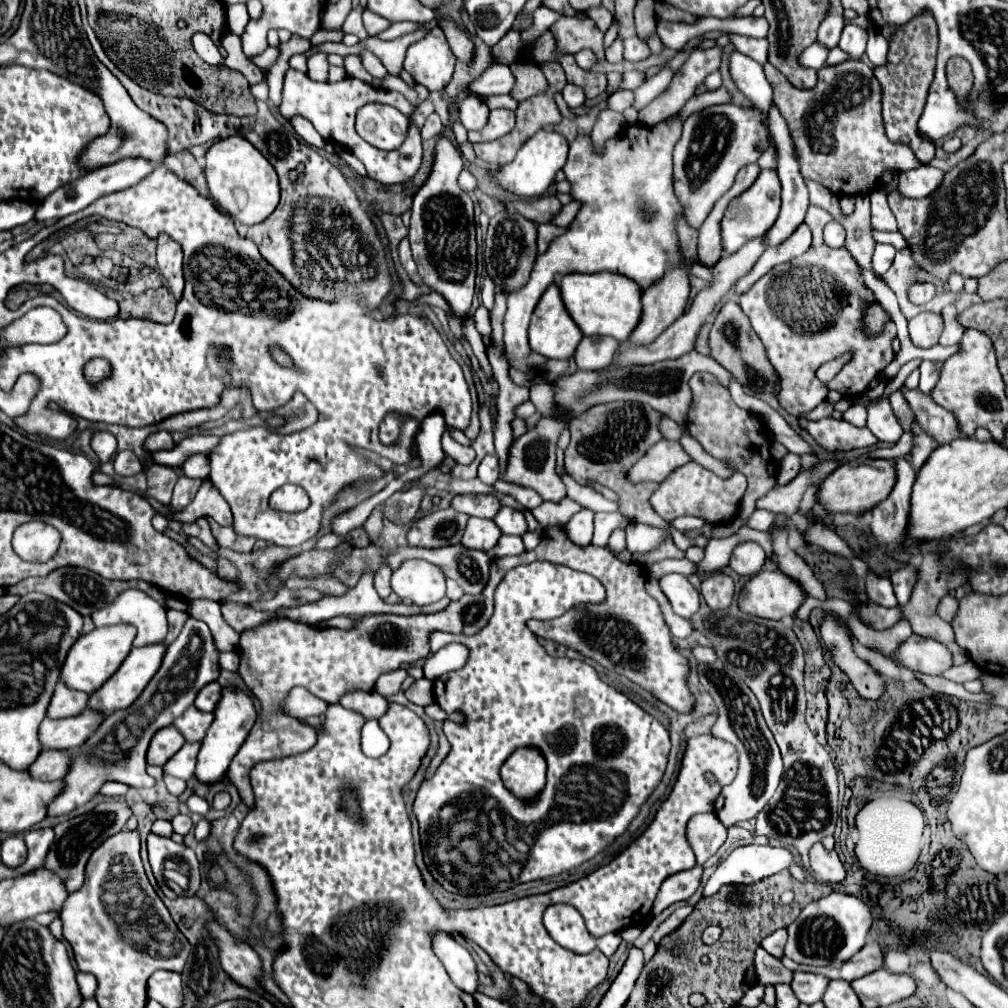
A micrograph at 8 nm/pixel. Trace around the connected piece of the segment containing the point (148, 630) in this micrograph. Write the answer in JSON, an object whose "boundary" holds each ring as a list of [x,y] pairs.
{"boundary":[[[124,591],[118,599],[94,611],[94,627],[112,627],[128,623],[136,627],[136,639],[132,647],[146,647],[150,643],[162,643],[168,631],[166,609],[142,591]]]}

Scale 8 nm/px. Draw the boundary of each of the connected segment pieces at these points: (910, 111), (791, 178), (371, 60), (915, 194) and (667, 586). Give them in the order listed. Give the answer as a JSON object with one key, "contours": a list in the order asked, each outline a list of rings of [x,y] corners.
{"contours":[[[[916,15],[916,19],[910,19],[908,23],[904,23],[904,27],[896,27],[890,39],[888,61],[880,67],[874,67],[874,75],[882,85],[882,111],[886,135],[894,143],[908,145],[920,163],[930,163],[936,153],[936,145],[918,133],[918,119],[922,115],[924,99],[928,97],[928,87],[932,83],[936,67],[936,51],[936,19],[932,19],[932,15]]],[[[772,107],[772,111],[770,111],[770,131],[772,131],[776,147],[778,147],[778,177],[780,177],[780,183],[782,183],[782,211],[780,211],[776,223],[772,225],[772,229],[768,231],[768,245],[772,247],[772,245],[778,245],[780,241],[784,241],[786,237],[790,237],[792,231],[804,221],[804,215],[806,215],[806,209],[808,209],[808,189],[804,185],[804,177],[798,171],[792,139],[788,135],[788,127],[786,127],[786,123],[784,123],[784,119],[778,113],[776,107]]],[[[364,51],[362,53],[362,63],[364,63],[364,69],[374,77],[374,79],[384,79],[388,75],[388,71],[384,71],[384,65],[382,61],[370,53],[370,51]]],[[[920,165],[912,171],[904,171],[900,173],[898,179],[898,191],[900,195],[908,197],[908,199],[924,199],[928,195],[932,195],[932,191],[936,191],[936,187],[940,187],[940,183],[944,181],[944,171],[936,169],[932,165]]],[[[668,573],[660,579],[660,587],[672,603],[676,615],[690,621],[692,615],[700,609],[700,593],[690,585],[690,581],[684,575]]]]}

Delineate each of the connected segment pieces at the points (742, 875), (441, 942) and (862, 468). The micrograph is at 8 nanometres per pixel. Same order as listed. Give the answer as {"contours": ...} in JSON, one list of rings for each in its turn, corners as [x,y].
{"contours":[[[[770,845],[736,847],[708,879],[704,887],[704,897],[716,895],[716,891],[724,885],[756,883],[758,879],[784,871],[792,861],[794,861],[792,853],[784,847],[770,847]]],[[[434,931],[430,933],[430,937],[434,953],[444,965],[452,982],[462,991],[473,994],[476,991],[478,975],[472,955],[444,931]]],[[[862,459],[858,463],[840,465],[832,471],[818,489],[818,505],[828,513],[864,513],[870,511],[876,503],[886,499],[894,485],[894,467],[892,461],[886,459]]]]}

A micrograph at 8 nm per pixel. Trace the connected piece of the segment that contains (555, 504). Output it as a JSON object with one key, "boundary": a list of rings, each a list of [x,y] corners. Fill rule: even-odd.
{"boundary":[[[564,497],[560,501],[544,501],[540,507],[532,509],[532,513],[538,519],[538,523],[542,525],[542,529],[546,529],[550,525],[566,523],[578,509],[580,505],[576,501],[572,501],[570,497]]]}

